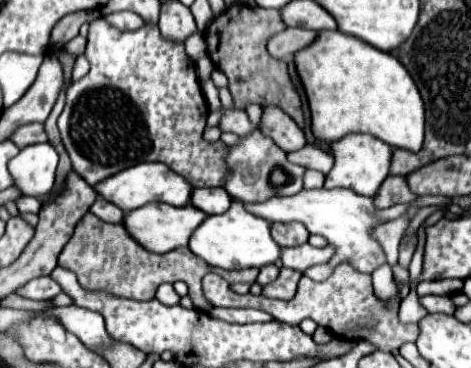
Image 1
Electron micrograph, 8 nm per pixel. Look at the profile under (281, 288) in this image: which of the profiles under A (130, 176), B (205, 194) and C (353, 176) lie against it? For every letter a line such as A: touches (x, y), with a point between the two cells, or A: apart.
A: apart
B: apart
C: apart

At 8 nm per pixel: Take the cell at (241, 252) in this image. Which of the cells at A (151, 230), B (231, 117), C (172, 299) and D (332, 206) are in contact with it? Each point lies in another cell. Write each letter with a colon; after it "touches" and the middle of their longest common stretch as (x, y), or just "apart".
A: touches (195, 229)
B: apart
C: apart
D: touches (255, 215)

